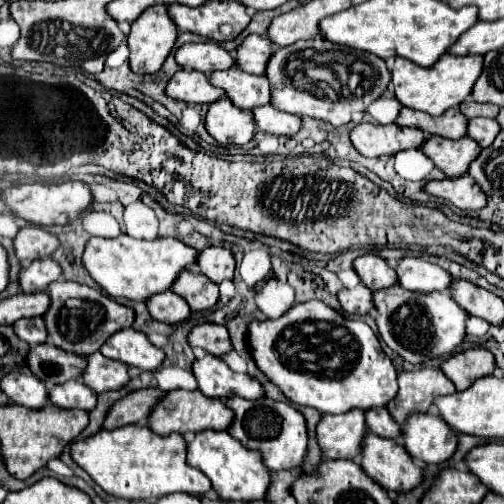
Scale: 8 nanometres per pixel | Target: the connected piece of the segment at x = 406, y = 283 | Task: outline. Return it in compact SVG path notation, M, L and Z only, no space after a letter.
M403 258L397 264L399 274L399 286L413 290L413 292L443 292L451 290L453 276L431 262L425 262L421 258Z

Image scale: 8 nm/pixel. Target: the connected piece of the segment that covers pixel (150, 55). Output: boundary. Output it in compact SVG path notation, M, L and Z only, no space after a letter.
M165 6L147 8L127 36L129 66L137 74L155 74L165 62L177 38L177 26L167 14Z

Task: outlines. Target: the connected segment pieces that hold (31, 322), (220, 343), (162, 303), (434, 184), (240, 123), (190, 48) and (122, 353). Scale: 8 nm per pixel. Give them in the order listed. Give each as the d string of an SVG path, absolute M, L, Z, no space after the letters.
M23 318L13 324L15 334L25 340L29 346L47 342L47 326L43 324L43 318Z
M199 324L193 328L193 332L189 334L189 342L193 348L203 348L213 356L225 356L227 352L231 352L231 338L225 326L219 324Z
M171 290L151 296L147 300L147 308L155 320L165 322L165 324L179 324L191 316L189 304Z
M469 174L459 178L445 178L445 180L429 180L423 186L423 192L439 196L461 210L481 210L485 206L485 192L475 184Z
M229 98L209 104L205 128L219 144L245 144L255 134L251 112L235 108Z
M189 42L175 52L175 60L185 70L199 70L203 74L215 70L227 70L235 64L235 58L223 50L217 42Z
M133 328L121 330L119 334L111 336L103 344L101 354L141 370L151 370L151 372L157 370L165 360L165 352L153 346L145 334Z

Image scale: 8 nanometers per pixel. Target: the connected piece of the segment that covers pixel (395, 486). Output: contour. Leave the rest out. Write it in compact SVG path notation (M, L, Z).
M369 434L363 442L361 466L369 478L389 492L411 492L423 484L423 468L395 440Z

